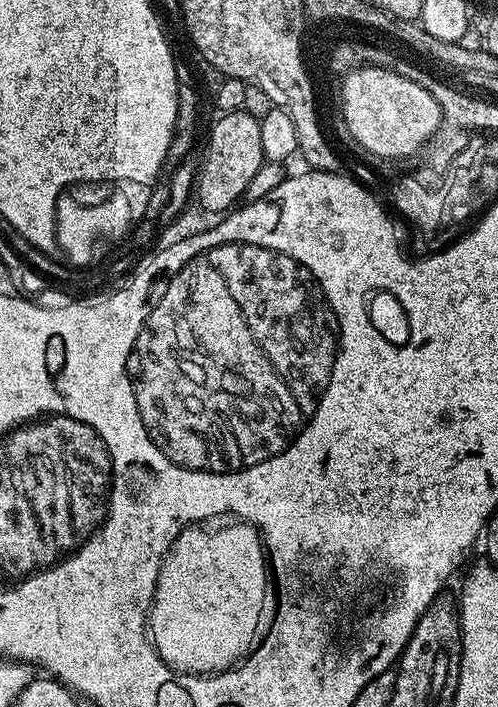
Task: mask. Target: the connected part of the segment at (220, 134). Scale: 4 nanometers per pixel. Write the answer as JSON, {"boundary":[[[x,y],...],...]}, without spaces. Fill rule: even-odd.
{"boundary":[[[243,110],[226,112],[219,118],[208,136],[208,149],[204,152],[204,165],[201,163],[198,168],[194,196],[206,211],[224,214],[243,197],[246,186],[250,186],[254,174],[258,174],[266,161],[262,154],[260,121]]]}

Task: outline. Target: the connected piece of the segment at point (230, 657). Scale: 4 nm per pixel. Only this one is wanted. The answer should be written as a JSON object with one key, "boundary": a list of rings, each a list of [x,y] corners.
{"boundary":[[[232,522],[220,530],[184,528],[159,570],[155,598],[149,612],[149,635],[156,652],[173,671],[187,675],[215,675],[243,661],[257,641],[266,602],[270,568],[263,537],[250,524]]]}

